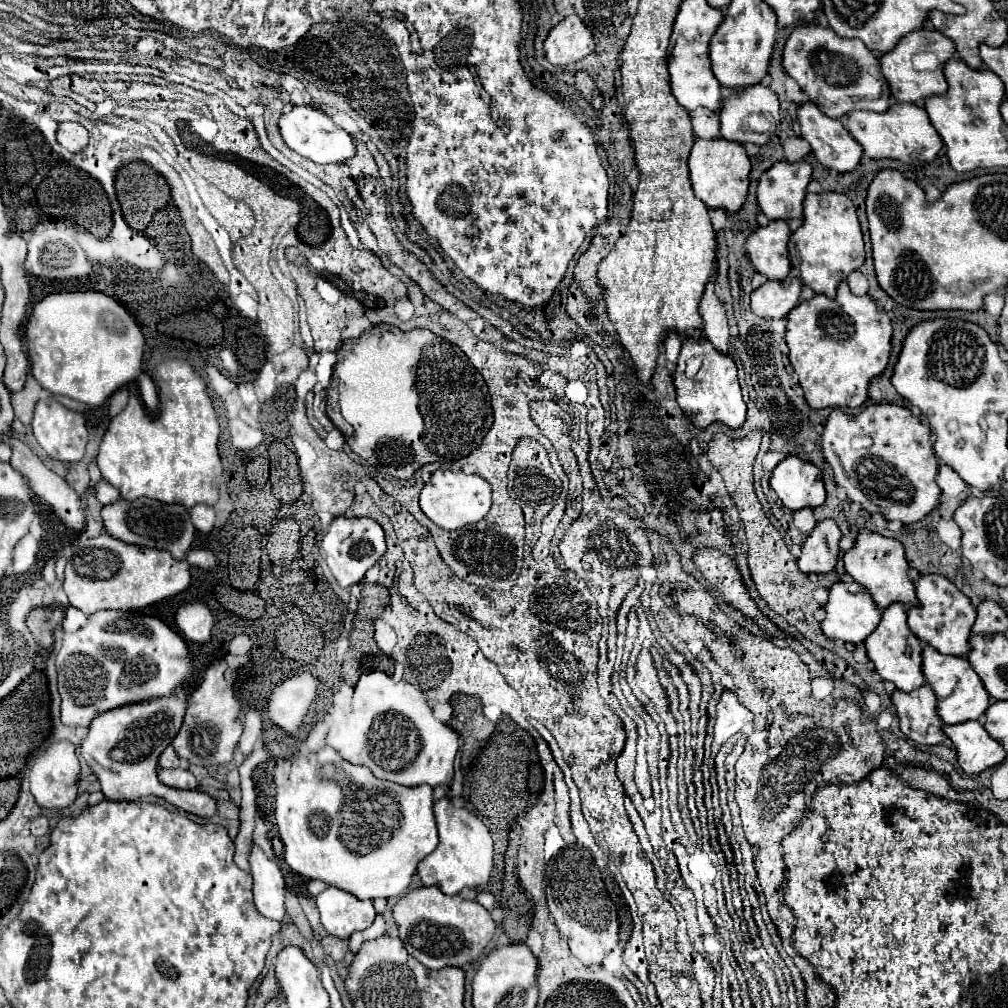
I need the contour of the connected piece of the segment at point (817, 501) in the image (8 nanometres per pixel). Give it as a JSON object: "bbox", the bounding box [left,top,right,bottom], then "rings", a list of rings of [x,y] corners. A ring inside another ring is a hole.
{"bbox":[770,456,826,510],"rings":[[[786,456],[776,466],[770,478],[770,486],[790,510],[816,508],[826,500],[822,472],[798,456]]]}

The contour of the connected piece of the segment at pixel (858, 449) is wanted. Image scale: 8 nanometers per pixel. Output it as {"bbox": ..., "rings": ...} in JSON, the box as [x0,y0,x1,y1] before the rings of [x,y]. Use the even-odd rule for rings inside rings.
{"bbox":[822,404,942,524],"rings":[[[872,404],[866,406],[860,414],[846,414],[836,408],[832,410],[824,426],[822,452],[834,472],[836,484],[846,488],[846,494],[852,502],[860,502],[868,514],[882,514],[886,520],[914,524],[932,512],[932,508],[938,504],[938,498],[942,494],[940,486],[936,484],[940,462],[934,456],[930,434],[932,434],[930,426],[924,424],[920,418],[912,416],[912,412],[906,406]]]}

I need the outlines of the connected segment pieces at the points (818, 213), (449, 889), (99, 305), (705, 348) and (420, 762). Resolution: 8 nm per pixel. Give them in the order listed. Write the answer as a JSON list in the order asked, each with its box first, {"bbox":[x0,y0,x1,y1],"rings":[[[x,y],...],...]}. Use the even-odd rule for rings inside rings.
[{"bbox":[790,192,866,298],"rings":[[[836,192],[806,194],[804,224],[792,234],[790,244],[798,250],[798,256],[790,256],[790,260],[792,266],[800,272],[802,284],[828,298],[836,296],[838,284],[844,282],[850,272],[858,270],[866,258],[864,236],[860,230],[856,208],[846,194]]]},{"bbox":[418,798,494,894],"rings":[[[448,798],[434,804],[438,826],[438,848],[418,864],[418,876],[424,886],[438,886],[444,894],[458,894],[462,888],[476,888],[488,882],[492,872],[494,842],[488,828],[466,808],[454,808]]]},{"bbox":[26,292,157,407],"rings":[[[100,292],[46,296],[32,310],[26,340],[32,374],[48,392],[100,406],[124,384],[137,381],[145,407],[157,407],[156,386],[142,369],[144,334],[136,320],[110,296]]]},{"bbox":[674,338,746,430],"rings":[[[684,338],[674,370],[674,386],[678,404],[696,428],[706,428],[714,420],[720,420],[734,430],[744,424],[746,404],[742,400],[734,358],[730,354],[718,352],[706,338]]]},{"bbox":[326,670,458,786],"rings":[[[376,670],[370,674],[362,674],[348,710],[336,714],[336,740],[332,736],[332,726],[326,738],[326,744],[332,746],[344,760],[352,764],[362,764],[372,770],[376,778],[398,782],[402,786],[440,786],[440,784],[450,784],[454,778],[454,758],[458,752],[458,734],[442,724],[438,718],[434,718],[432,708],[428,706],[426,696],[416,690],[410,682],[400,680],[396,682],[392,676]]]}]

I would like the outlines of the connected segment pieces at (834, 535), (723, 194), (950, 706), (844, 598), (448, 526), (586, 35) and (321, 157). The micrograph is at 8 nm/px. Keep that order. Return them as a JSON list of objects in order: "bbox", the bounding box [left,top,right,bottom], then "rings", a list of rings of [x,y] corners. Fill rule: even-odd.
[{"bbox":[798,520,842,574],"rings":[[[834,520],[818,522],[802,546],[798,568],[804,574],[832,572],[840,554],[840,548],[838,548],[840,538],[842,538],[842,532]]]},{"bbox":[690,138,750,214],"rings":[[[696,138],[690,154],[690,180],[696,196],[712,210],[722,208],[728,214],[736,214],[746,202],[748,184],[750,184],[750,160],[742,144],[728,142],[724,138],[700,140]]]},{"bbox":[922,646,990,724],"rings":[[[926,646],[922,652],[922,672],[938,696],[938,716],[944,724],[960,724],[968,720],[980,720],[984,716],[986,708],[990,706],[990,694],[966,658],[944,656],[936,648]]]},{"bbox":[822,582,882,644],"rings":[[[836,582],[830,588],[830,600],[824,606],[824,610],[826,610],[826,618],[822,622],[822,632],[832,640],[842,640],[852,644],[864,642],[866,636],[874,632],[874,628],[882,618],[882,612],[874,604],[872,596],[866,592],[866,588],[862,588],[862,584],[856,582]]]},{"bbox":[420,470,490,530],"rings":[[[436,470],[430,480],[424,484],[420,494],[420,508],[422,512],[440,528],[444,530],[458,530],[472,522],[482,520],[490,506],[490,484],[478,476],[478,474],[464,474],[464,472],[448,472],[448,470]]]},{"bbox":[544,16,596,64],"rings":[[[568,16],[554,26],[544,42],[550,64],[570,64],[592,54],[596,48],[590,28],[580,16]]]},{"bbox":[280,106,356,164],"rings":[[[294,106],[280,118],[280,134],[284,142],[304,158],[310,158],[316,164],[342,164],[356,156],[354,138],[340,126],[336,126],[322,110],[312,106]]]}]

